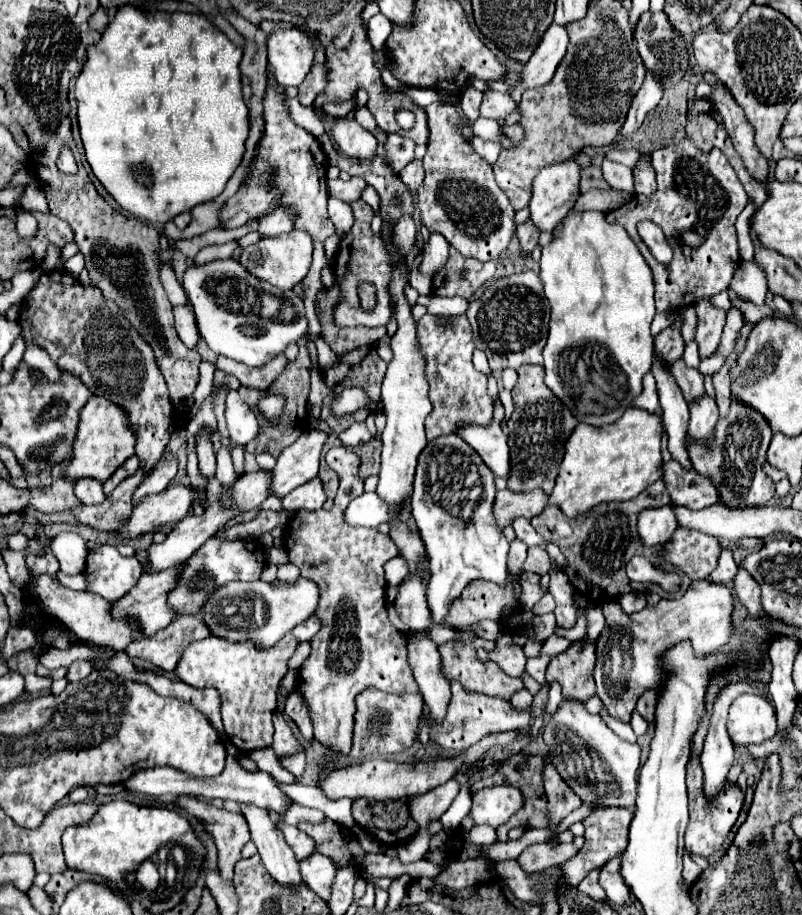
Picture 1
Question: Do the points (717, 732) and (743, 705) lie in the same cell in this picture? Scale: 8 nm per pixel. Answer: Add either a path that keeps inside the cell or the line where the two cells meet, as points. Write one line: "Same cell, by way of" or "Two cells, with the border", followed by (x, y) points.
Two cells, with the border (737, 748), (732, 742), (727, 729), (727, 719), (732, 702), (742, 694), (758, 694), (768, 698)

